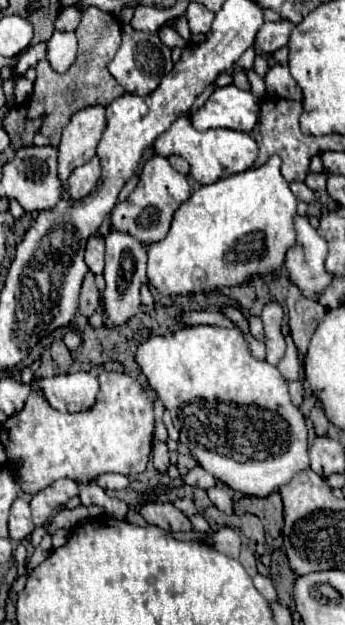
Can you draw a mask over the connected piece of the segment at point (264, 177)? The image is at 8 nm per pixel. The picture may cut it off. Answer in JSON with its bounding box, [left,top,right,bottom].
[148,156,296,298]

